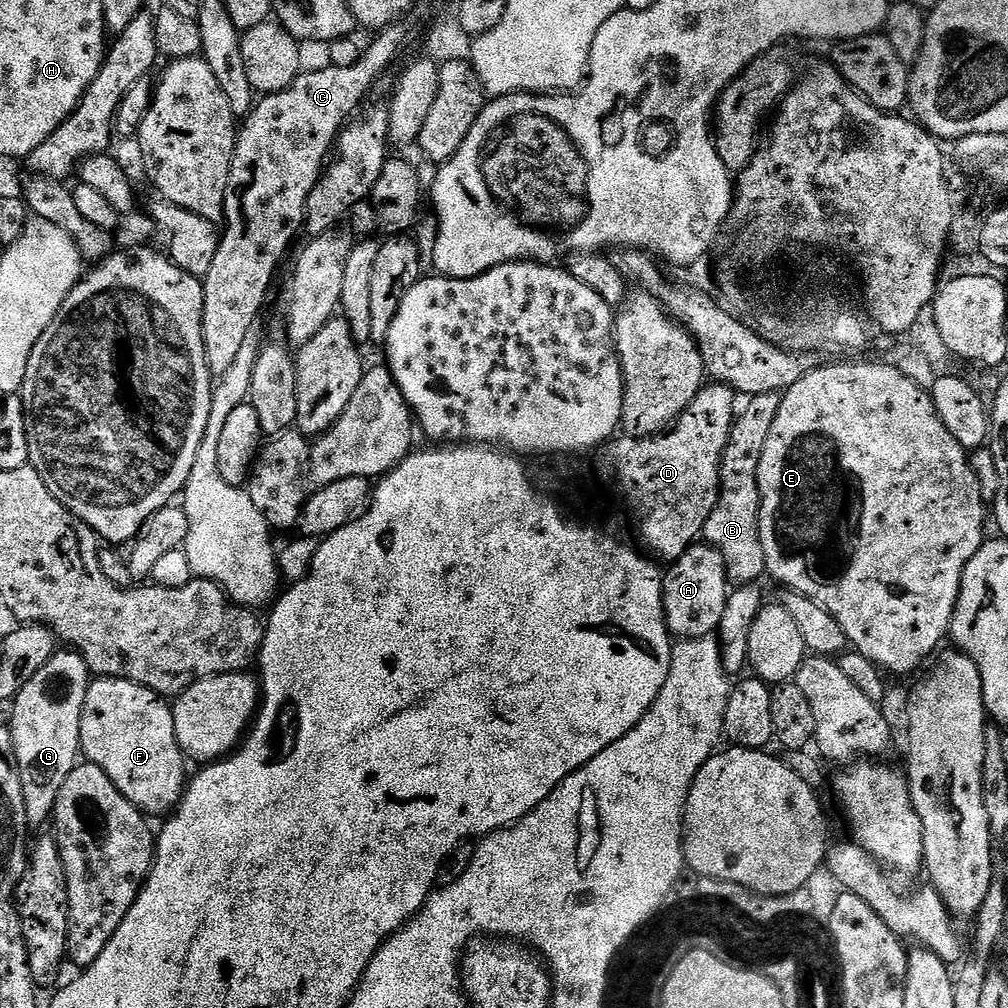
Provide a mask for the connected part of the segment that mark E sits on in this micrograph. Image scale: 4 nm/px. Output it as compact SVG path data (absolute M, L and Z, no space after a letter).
M891 363L886 364L828 364L817 366L812 371L807 372L798 382L794 382L794 386L790 386L788 391L780 396L780 405L778 406L778 418L774 418L774 426L770 426L770 435L766 437L766 446L762 449L762 462L758 462L758 490L760 491L760 537L762 538L762 554L766 558L766 572L769 577L773 576L778 583L789 592L797 592L806 598L810 598L810 602L814 602L818 606L822 606L822 610L826 610L831 616L838 620L838 626L842 626L842 630L846 630L846 638L849 645L855 651L862 653L871 664L883 670L885 673L893 672L896 676L904 676L907 672L912 672L943 640L949 635L952 626L952 615L956 609L958 602L958 594L960 593L960 583L962 582L962 574L966 570L966 562L970 562L970 558L974 558L974 554L978 554L978 550L984 545L986 533L984 533L984 512L986 516L986 503L979 494L978 482L974 480L973 474L970 472L968 465L969 453L958 442L954 442L954 434L950 434L950 430L946 430L946 426L942 422L942 418L938 418L938 414L934 410L934 402L931 395L927 391L920 389L906 376L900 373Z

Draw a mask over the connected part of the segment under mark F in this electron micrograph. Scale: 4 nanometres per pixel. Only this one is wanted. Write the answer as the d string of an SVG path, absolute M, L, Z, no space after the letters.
M105 676L89 683L80 715L80 752L91 767L104 772L118 791L149 817L167 817L186 787L186 757L174 734L169 701L129 680Z

